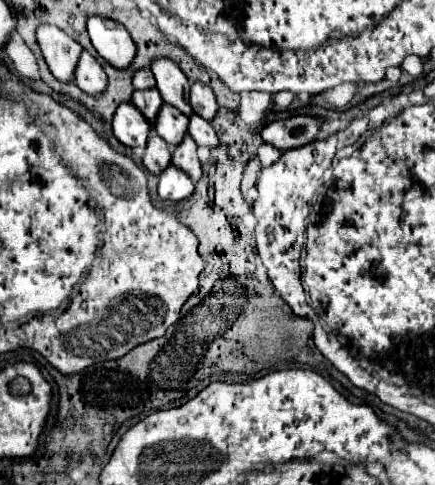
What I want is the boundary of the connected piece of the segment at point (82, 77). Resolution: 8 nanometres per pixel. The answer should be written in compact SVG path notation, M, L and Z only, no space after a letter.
M82 51L80 59L78 59L78 65L74 69L74 83L90 95L102 93L106 89L106 83L108 83L106 73L88 51Z

